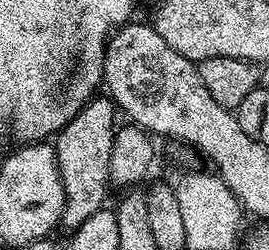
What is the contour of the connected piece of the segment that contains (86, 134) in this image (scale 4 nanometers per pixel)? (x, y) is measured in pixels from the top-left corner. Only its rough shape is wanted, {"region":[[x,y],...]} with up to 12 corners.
{"region":[[90,98],[55,136],[76,231],[111,191],[115,104]]}

